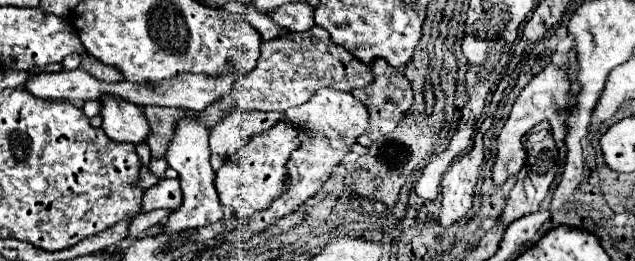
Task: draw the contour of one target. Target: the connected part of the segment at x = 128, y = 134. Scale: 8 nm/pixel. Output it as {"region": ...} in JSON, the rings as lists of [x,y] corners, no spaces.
{"region":[[[103,94],[99,102],[101,102],[103,130],[111,140],[131,142],[131,144],[145,142],[149,124],[141,112],[141,106],[135,106],[129,100],[113,94],[109,96]]]}

